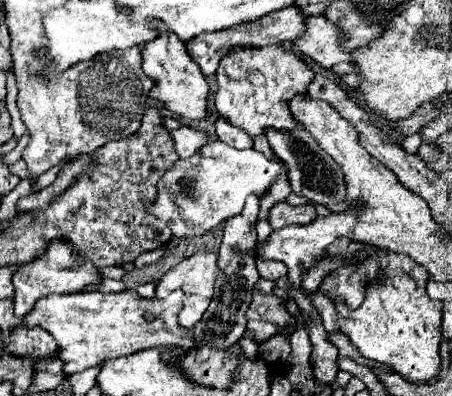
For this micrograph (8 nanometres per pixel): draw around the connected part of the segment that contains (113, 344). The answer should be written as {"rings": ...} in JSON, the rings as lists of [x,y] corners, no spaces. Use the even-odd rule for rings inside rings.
{"rings":[[[136,291],[120,293],[72,293],[48,295],[36,301],[36,307],[24,317],[26,327],[42,327],[58,343],[58,355],[64,361],[64,373],[72,375],[88,367],[96,367],[104,359],[116,359],[150,347],[166,347],[164,359],[186,355],[192,347],[192,331],[178,327],[184,293],[172,291],[166,299],[142,299]]]}

